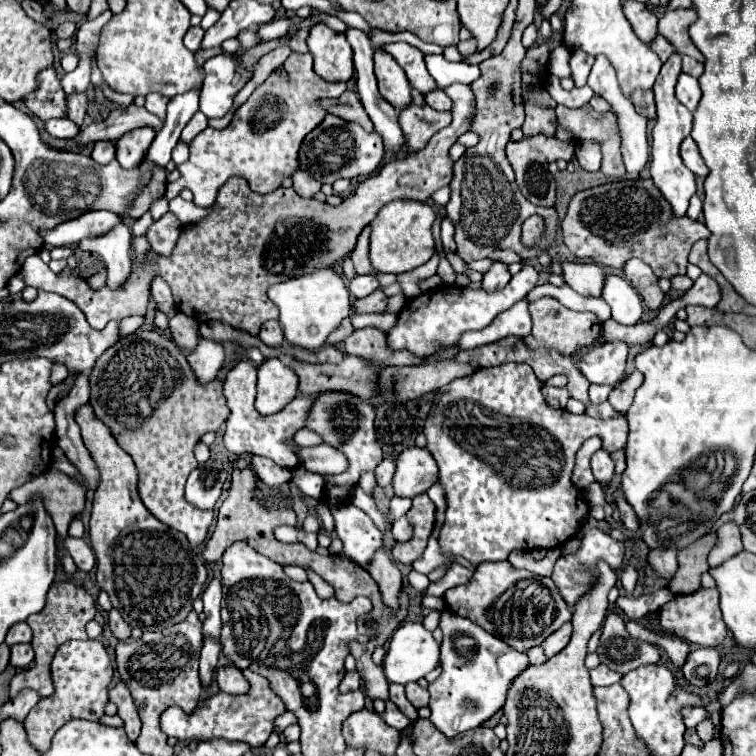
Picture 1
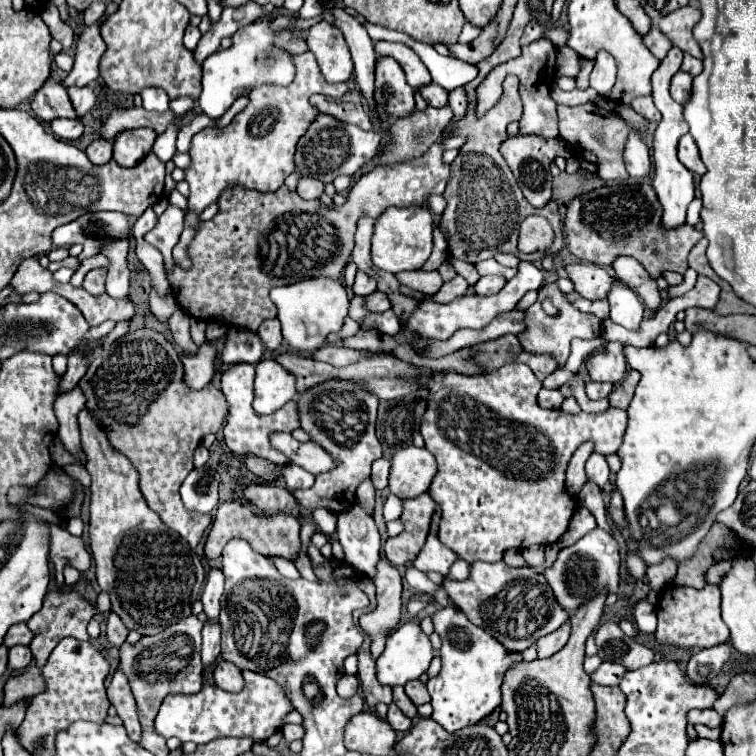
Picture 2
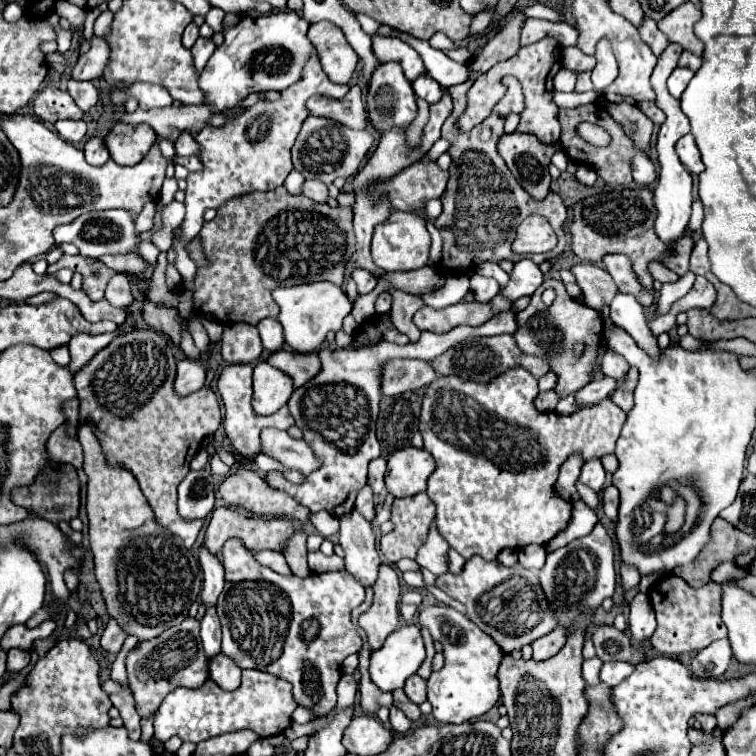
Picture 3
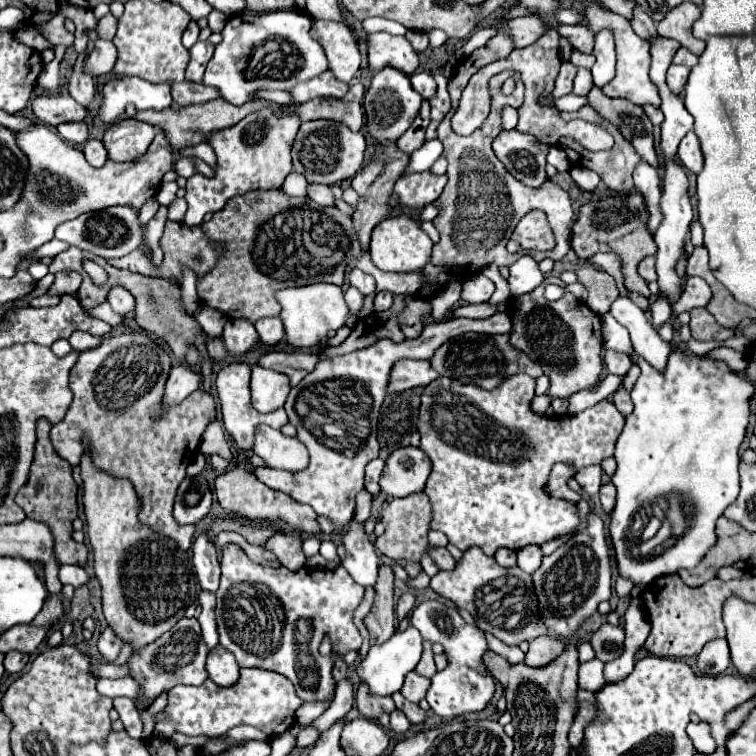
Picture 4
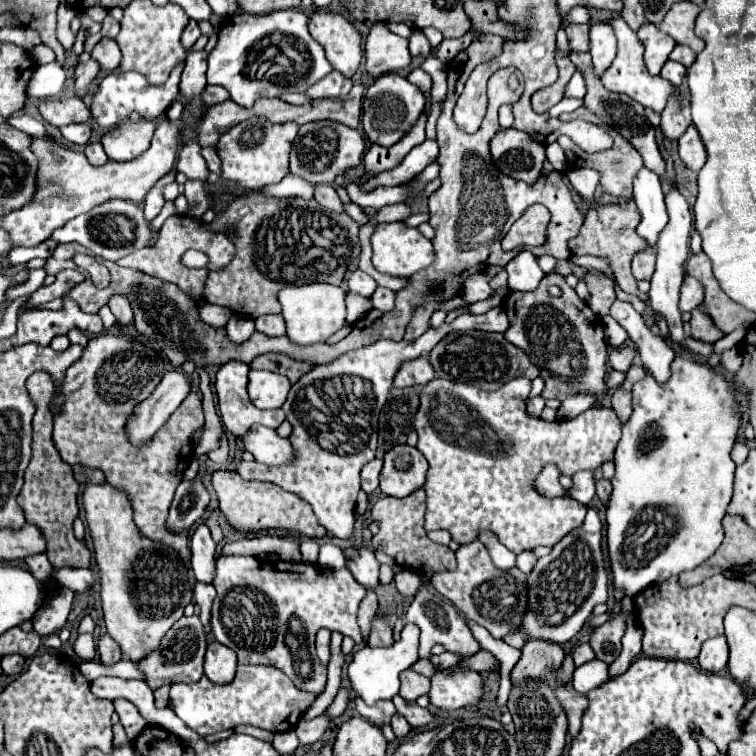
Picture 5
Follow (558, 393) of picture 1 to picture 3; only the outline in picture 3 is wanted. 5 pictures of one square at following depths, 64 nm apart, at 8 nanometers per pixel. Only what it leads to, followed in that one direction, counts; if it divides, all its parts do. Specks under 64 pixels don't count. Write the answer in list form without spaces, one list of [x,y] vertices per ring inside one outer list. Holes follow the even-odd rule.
[[[550,390],[550,392],[538,394],[536,400],[534,400],[534,406],[536,406],[536,410],[540,410],[540,412],[552,412],[554,406],[558,404],[558,400],[560,400],[560,398]]]

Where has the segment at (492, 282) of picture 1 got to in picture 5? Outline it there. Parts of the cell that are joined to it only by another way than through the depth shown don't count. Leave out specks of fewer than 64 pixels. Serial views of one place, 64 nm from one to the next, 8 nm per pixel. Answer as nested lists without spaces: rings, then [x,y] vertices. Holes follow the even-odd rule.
[[[474,274],[474,276],[470,276],[470,278],[466,278],[466,282],[464,282],[464,286],[462,286],[462,296],[472,304],[472,302],[478,302],[478,300],[486,300],[490,294],[492,294],[492,290],[490,290],[490,286],[488,286],[488,276],[486,274]]]

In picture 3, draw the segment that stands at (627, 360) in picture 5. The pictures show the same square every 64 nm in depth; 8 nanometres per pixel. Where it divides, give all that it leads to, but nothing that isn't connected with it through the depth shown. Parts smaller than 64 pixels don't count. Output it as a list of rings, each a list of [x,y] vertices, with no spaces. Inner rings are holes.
[[[606,350],[600,358],[600,374],[604,374],[604,376],[612,376],[616,380],[622,380],[626,376],[628,368],[630,368],[630,364],[626,362],[626,358],[616,354],[614,350]]]

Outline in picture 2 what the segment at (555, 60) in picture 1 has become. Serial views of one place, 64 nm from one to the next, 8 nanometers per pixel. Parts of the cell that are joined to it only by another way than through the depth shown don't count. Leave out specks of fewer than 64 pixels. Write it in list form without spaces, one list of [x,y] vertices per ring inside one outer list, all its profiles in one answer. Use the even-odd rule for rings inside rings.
[[[562,46],[558,48],[558,56],[556,56],[556,74],[564,74],[564,76],[576,76],[580,72],[580,64],[582,64],[582,56],[576,54],[576,50]]]

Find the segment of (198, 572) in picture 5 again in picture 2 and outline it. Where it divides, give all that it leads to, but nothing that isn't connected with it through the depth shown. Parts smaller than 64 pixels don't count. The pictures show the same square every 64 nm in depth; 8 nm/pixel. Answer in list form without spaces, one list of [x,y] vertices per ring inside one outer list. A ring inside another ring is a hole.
[[[208,568],[206,574],[206,586],[202,592],[202,604],[204,604],[204,612],[210,620],[218,620],[218,612],[220,612],[220,596],[224,590],[224,574],[220,568]]]

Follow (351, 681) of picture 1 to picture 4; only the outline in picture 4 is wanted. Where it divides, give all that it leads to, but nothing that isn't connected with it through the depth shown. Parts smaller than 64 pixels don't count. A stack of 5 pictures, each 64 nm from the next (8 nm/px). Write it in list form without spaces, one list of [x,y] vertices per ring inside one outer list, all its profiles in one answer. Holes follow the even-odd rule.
[[[340,680],[338,686],[336,686],[336,694],[334,694],[334,700],[332,700],[330,708],[328,708],[318,720],[314,720],[312,724],[314,724],[320,732],[328,730],[336,720],[340,720],[342,716],[346,716],[346,712],[352,708],[352,704],[354,704],[354,696],[352,696],[352,694],[354,694],[354,692],[352,692],[352,682]]]

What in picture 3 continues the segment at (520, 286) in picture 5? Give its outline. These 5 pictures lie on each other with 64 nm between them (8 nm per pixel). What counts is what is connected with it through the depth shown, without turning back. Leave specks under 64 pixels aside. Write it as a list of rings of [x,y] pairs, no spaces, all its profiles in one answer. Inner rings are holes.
[[[524,258],[514,264],[514,270],[510,274],[510,282],[508,282],[506,290],[502,292],[502,296],[506,296],[512,302],[522,296],[530,296],[542,284],[542,280],[544,278],[542,278],[540,268],[532,260]]]

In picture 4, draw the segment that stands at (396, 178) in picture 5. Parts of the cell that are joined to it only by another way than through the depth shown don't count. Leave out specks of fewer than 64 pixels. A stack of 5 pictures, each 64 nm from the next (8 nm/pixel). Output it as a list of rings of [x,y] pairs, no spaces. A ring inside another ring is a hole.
[[[426,140],[418,150],[410,154],[410,162],[404,170],[404,174],[414,174],[414,172],[424,172],[428,170],[442,154],[442,142],[440,140]]]

